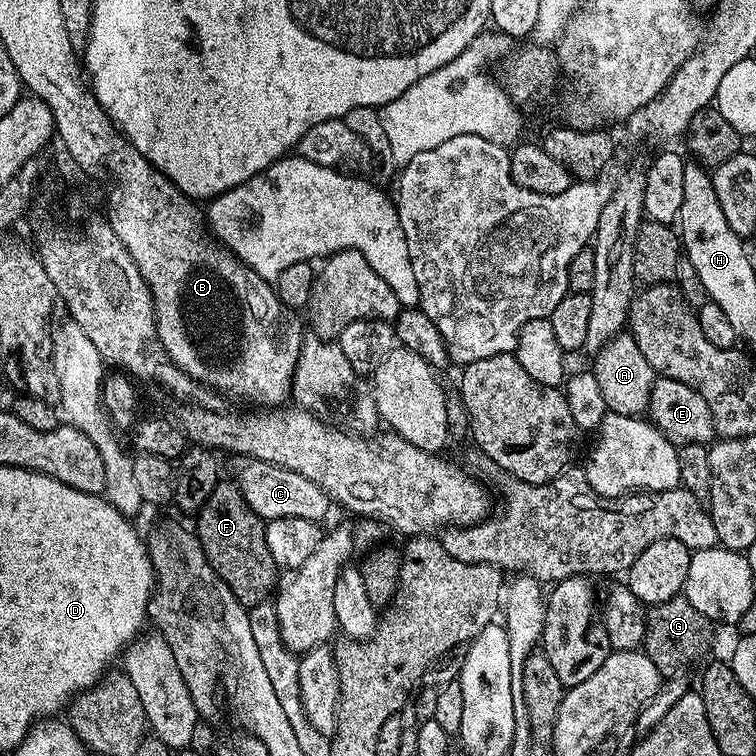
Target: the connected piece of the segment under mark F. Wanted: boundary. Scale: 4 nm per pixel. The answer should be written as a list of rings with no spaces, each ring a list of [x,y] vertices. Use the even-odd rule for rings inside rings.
[[[235,483],[217,484],[208,501],[195,513],[194,520],[194,535],[200,541],[204,557],[220,575],[222,582],[230,586],[236,601],[245,606],[265,603],[277,587],[278,567],[270,554],[270,546],[266,546],[265,521],[250,510]]]

